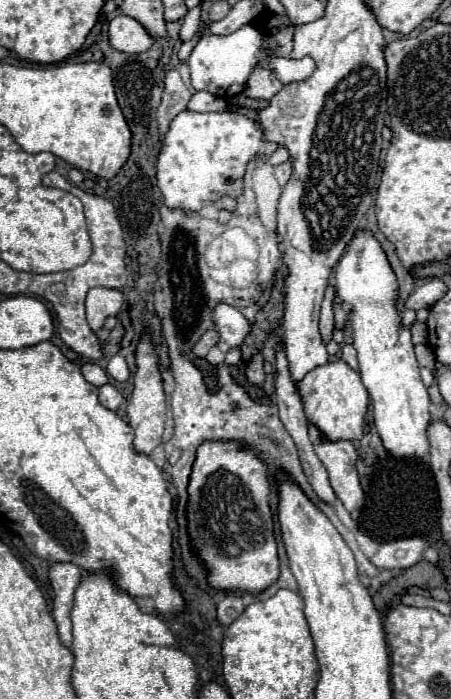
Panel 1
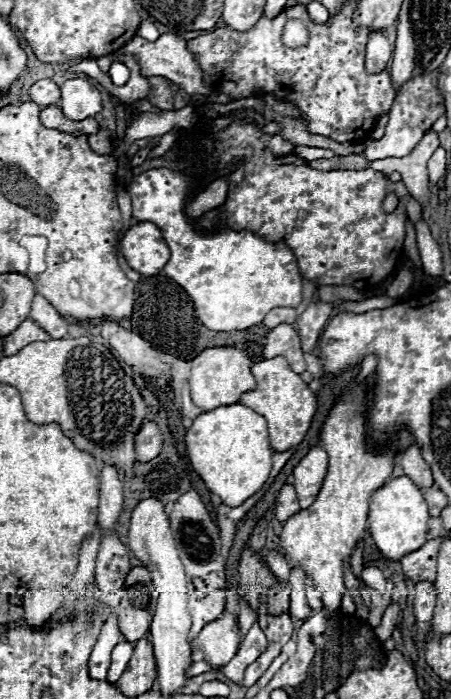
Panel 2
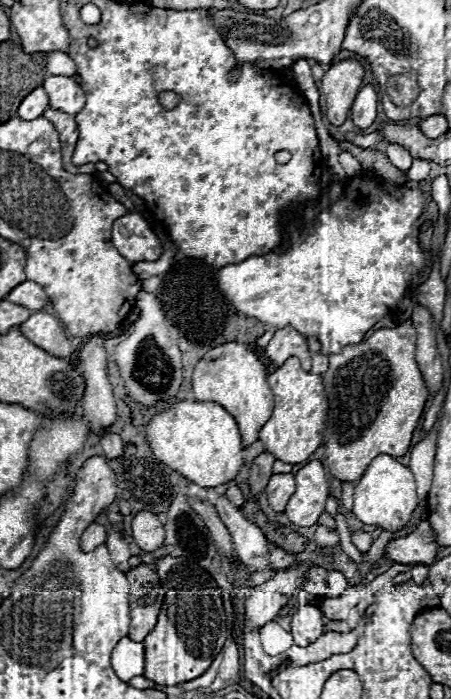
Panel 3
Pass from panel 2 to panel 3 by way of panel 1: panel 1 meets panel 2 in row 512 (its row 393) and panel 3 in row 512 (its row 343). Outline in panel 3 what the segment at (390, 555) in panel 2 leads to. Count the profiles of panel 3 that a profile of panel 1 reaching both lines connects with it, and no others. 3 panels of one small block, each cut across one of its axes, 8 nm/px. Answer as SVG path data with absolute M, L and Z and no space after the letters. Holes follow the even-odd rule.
M380 454L370 462L362 478L356 482L352 512L360 522L368 526L400 530L408 524L416 504L418 504L418 498L416 498L416 484L414 484L412 472L400 462L396 462L394 456Z

